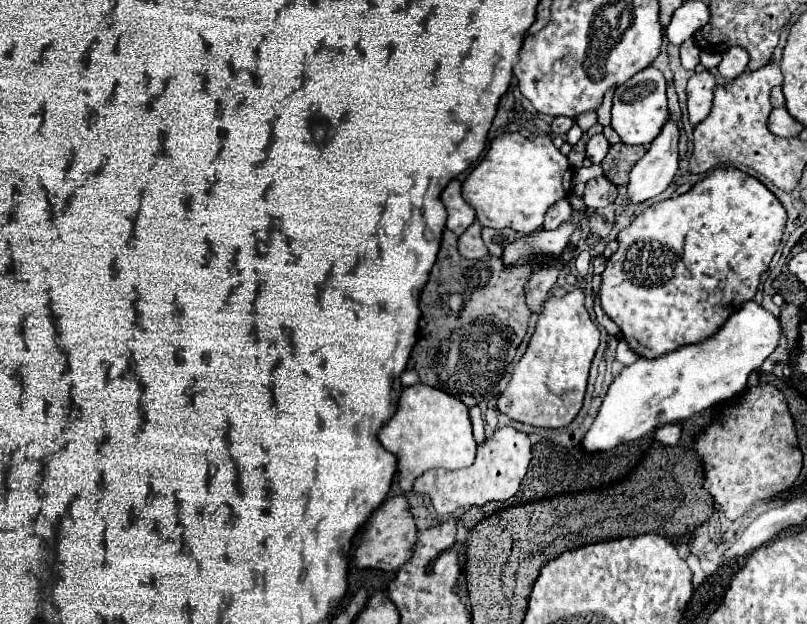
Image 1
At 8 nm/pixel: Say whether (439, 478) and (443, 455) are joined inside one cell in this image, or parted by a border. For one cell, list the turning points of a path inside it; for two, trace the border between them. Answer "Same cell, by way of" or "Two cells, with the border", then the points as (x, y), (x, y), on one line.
Two cells, with the border (412, 492), (414, 482), (425, 471), (429, 471), (429, 469), (443, 468), (454, 471), (472, 465), (476, 457), (478, 445)

